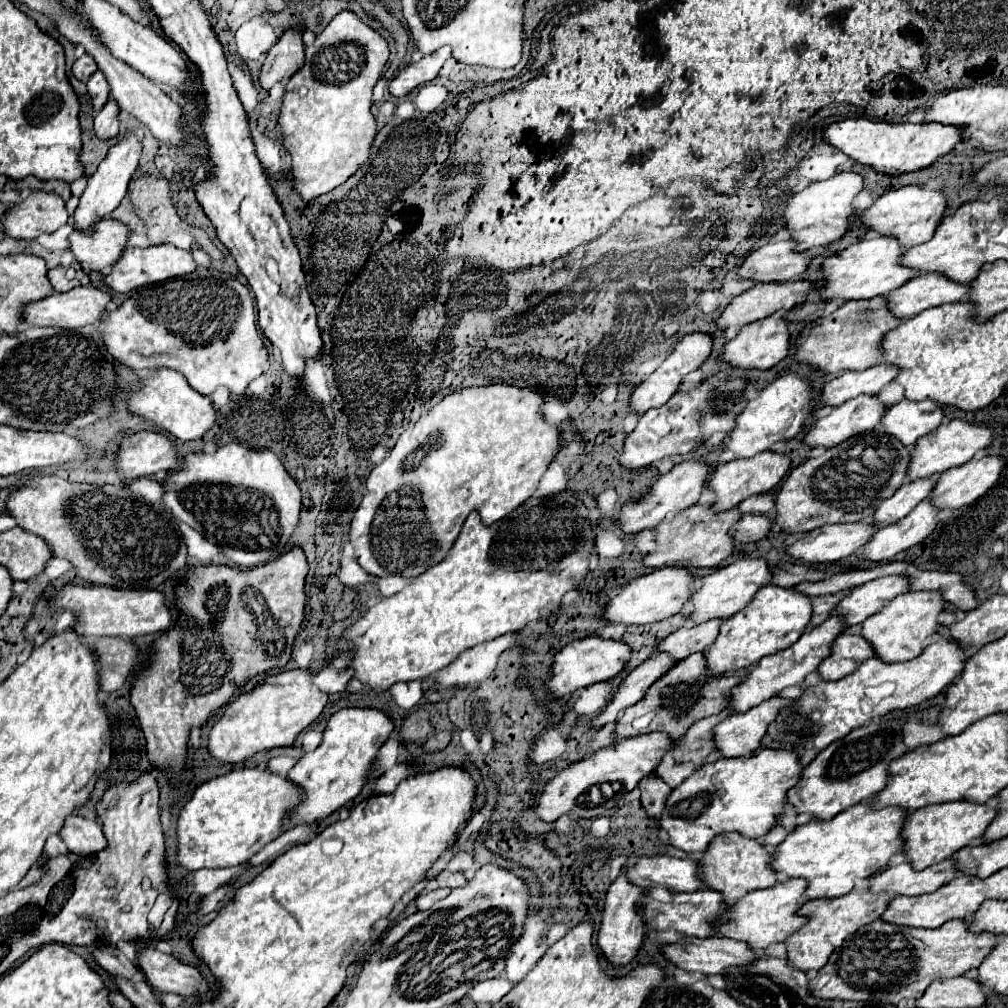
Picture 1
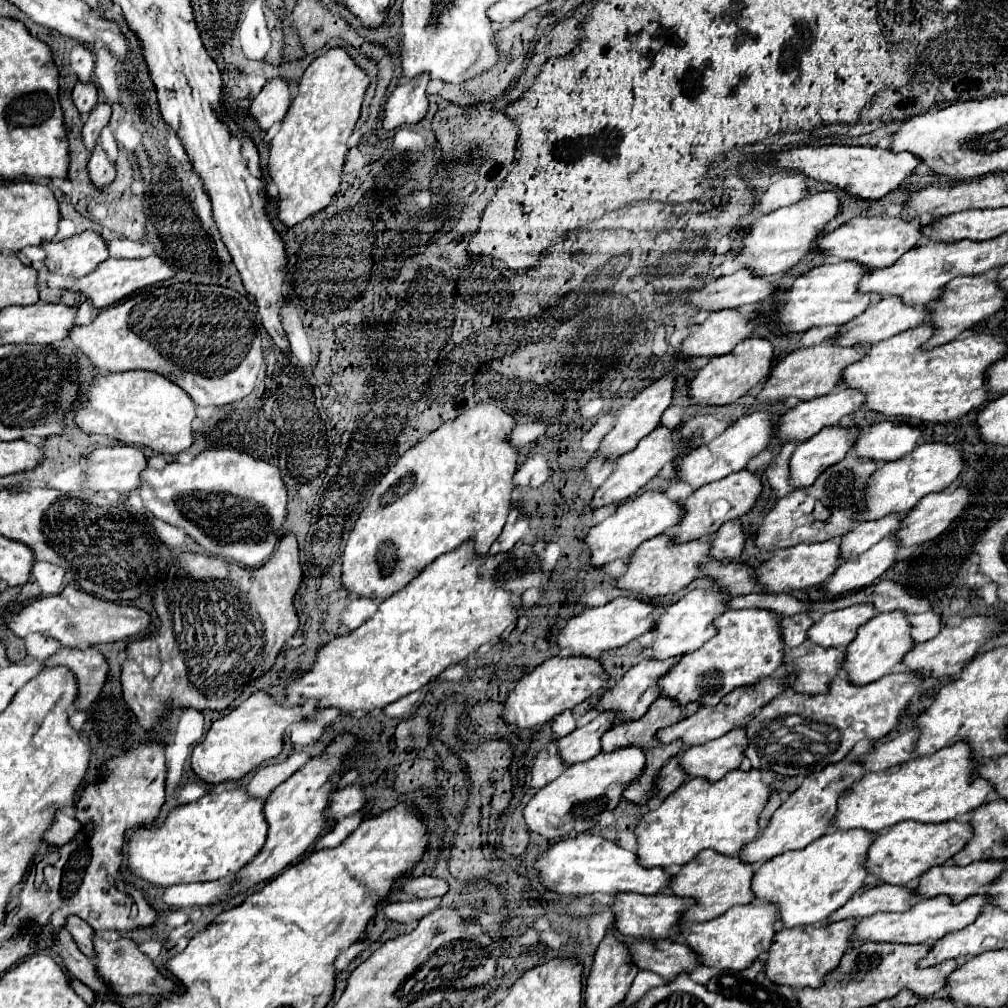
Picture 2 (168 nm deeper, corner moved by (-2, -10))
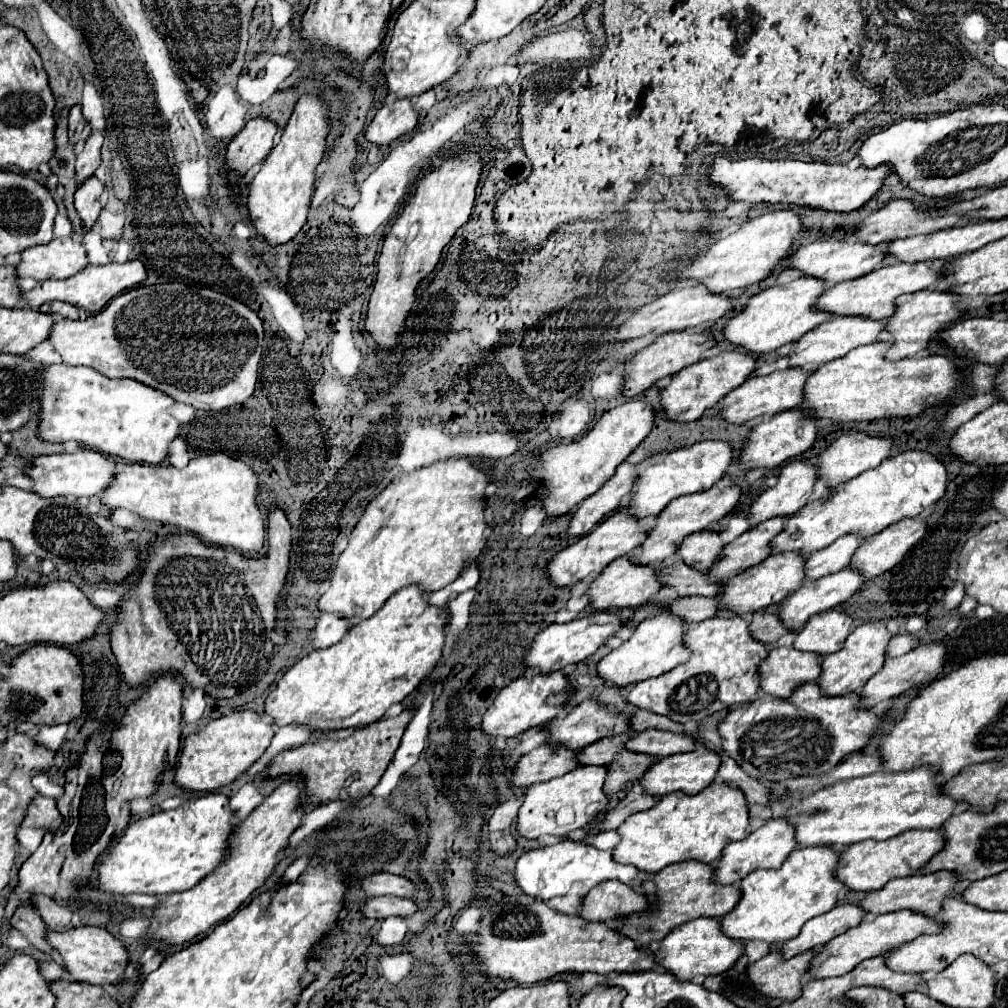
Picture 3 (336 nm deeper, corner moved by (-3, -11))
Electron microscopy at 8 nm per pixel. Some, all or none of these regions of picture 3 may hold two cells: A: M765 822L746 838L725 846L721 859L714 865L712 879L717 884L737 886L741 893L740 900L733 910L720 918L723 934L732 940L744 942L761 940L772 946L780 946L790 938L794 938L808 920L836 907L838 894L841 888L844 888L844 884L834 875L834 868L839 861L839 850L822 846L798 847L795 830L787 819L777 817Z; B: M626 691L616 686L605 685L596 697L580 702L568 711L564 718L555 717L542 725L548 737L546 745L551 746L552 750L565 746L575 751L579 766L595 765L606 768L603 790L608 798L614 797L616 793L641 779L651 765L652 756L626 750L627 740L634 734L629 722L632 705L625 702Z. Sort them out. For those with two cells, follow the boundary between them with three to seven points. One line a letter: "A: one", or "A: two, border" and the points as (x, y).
A: two, border (797, 847), (784, 858), (778, 867), (753, 869), (737, 886)
B: two, border (629, 728), (623, 733), (604, 737), (575, 751)

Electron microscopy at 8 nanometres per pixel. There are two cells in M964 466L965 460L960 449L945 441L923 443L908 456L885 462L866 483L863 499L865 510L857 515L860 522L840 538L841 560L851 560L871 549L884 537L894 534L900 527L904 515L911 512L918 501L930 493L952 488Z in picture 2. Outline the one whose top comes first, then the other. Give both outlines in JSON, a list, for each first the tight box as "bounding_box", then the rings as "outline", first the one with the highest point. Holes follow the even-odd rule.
[{"bounding_box":[857,442,965,521],"outline":[[[927,442],[921,444],[908,456],[885,462],[869,477],[866,483],[865,510],[857,515],[859,521],[880,520],[891,515],[905,515],[911,512],[918,501],[930,493],[953,487],[954,481],[964,470],[965,460],[962,452],[949,442]]]},{"bounding_box":[840,515,904,560],"outline":[[[904,515],[881,517],[880,520],[860,521],[848,533],[842,535],[840,553],[841,560],[851,560],[871,549],[873,545],[894,534],[900,527]]]}]

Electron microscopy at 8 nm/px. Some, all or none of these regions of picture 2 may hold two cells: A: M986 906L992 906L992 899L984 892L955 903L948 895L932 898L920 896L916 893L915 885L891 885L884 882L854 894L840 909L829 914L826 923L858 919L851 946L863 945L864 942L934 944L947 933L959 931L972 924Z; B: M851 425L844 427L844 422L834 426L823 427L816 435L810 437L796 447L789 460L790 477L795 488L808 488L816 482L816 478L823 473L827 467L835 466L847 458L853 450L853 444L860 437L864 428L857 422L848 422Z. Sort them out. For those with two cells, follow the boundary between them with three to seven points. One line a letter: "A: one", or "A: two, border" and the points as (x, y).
A: two, border (924, 897), (906, 910), (879, 911), (858, 919)
B: one

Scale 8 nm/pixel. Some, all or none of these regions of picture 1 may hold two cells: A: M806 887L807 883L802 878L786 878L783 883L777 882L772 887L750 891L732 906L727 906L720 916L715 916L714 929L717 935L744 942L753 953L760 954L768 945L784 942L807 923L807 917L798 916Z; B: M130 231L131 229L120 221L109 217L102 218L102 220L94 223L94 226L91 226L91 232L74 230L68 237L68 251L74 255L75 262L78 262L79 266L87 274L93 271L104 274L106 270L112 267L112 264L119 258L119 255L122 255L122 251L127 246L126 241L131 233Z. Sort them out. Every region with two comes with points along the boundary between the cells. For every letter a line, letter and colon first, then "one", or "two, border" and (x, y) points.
A: one
B: one

